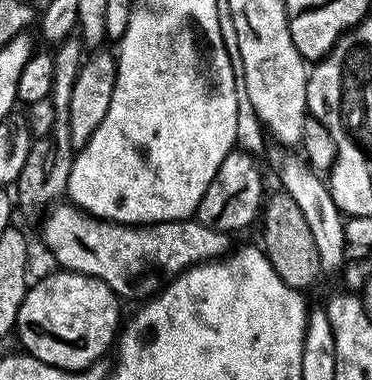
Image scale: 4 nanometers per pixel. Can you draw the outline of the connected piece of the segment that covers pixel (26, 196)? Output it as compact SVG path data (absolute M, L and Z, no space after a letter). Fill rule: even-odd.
M71 36L53 51L53 56L54 87L50 90L48 102L54 111L54 123L49 135L33 139L23 171L16 181L18 198L26 206L45 207L47 204L57 203L61 199L58 197L67 193L66 185L76 153L69 132L69 100L72 98L74 80L84 61L84 47L77 37Z

